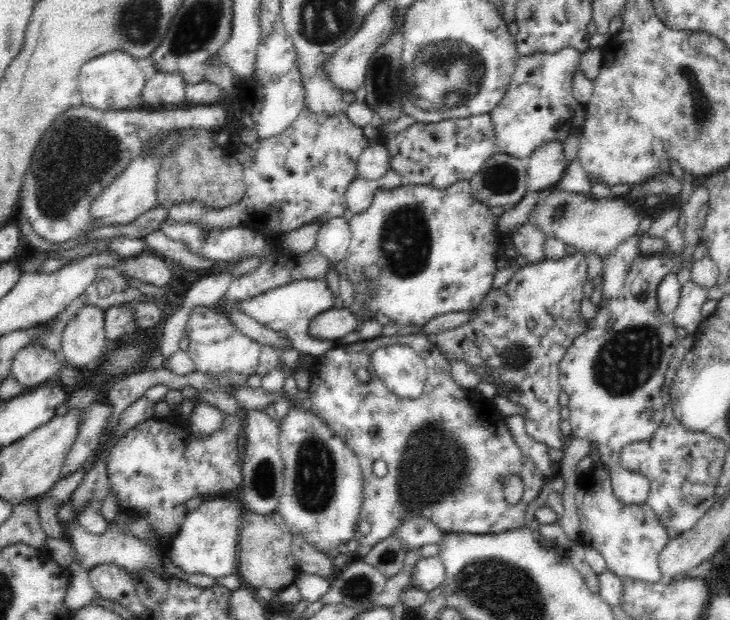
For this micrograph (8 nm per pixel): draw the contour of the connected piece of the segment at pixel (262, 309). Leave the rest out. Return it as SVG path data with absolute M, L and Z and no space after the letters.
M303 279L259 294L246 300L246 302L236 302L236 304L231 304L231 302L227 302L227 300L222 297L220 302L215 306L215 309L224 309L224 311L242 311L258 321L261 325L270 328L270 330L284 332L285 336L292 343L291 346L293 348L296 348L300 353L312 355L313 357L326 354L328 350L334 348L338 343L337 341L312 339L307 334L310 322L318 316L318 314L332 308L334 308L334 295L332 295L329 289L328 279Z

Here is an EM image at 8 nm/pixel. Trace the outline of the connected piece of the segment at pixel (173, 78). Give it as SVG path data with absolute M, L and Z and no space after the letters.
M158 72L146 79L141 98L146 107L171 107L185 101L182 75L176 72Z

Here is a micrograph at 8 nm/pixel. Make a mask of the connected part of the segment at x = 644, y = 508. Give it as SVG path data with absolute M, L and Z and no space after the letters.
M588 468L576 473L580 479L575 492L581 533L579 541L596 548L604 557L606 568L620 578L661 582L659 554L670 538L652 507L647 502L622 504L613 493L611 475L604 468L598 468L598 472Z

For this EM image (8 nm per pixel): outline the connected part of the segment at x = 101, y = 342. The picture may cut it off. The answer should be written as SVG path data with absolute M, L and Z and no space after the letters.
M87 305L68 322L61 334L60 356L72 367L89 369L110 344L104 327L105 309Z

